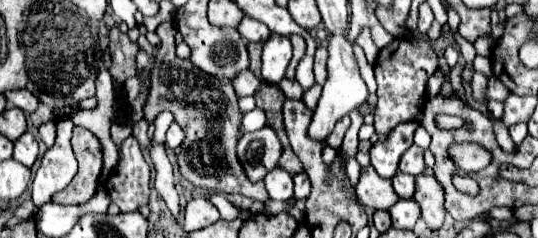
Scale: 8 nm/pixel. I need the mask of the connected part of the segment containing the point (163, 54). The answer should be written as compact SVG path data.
M161 23L157 27L157 35L161 37L161 47L155 55L155 67L151 71L151 91L147 103L143 107L145 119L155 119L161 111L171 111L175 123L181 125L185 133L185 141L179 147L177 163L181 175L191 181L195 187L217 191L217 193L241 193L245 197L267 201L267 191L263 181L249 181L245 171L237 159L237 141L241 133L243 113L239 111L239 97L231 85L231 81L219 81L189 61L179 59L175 55L175 27L173 23Z

